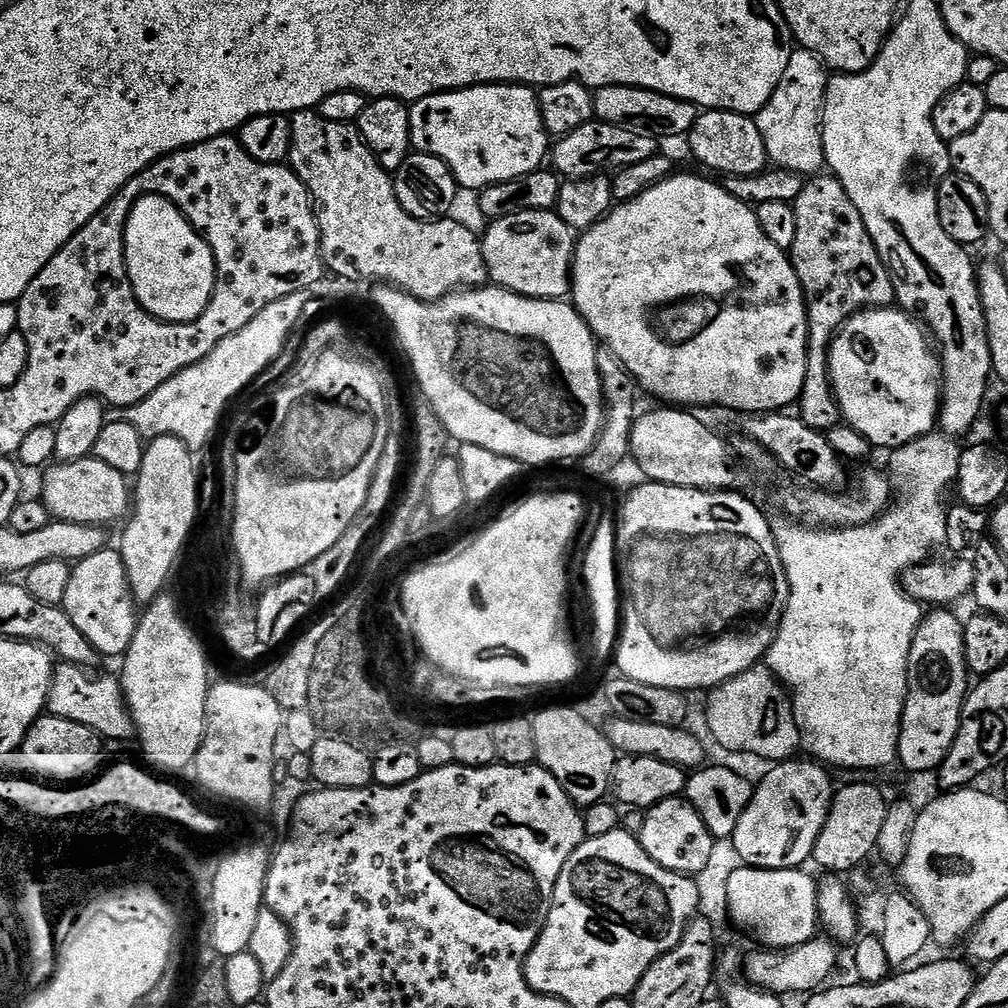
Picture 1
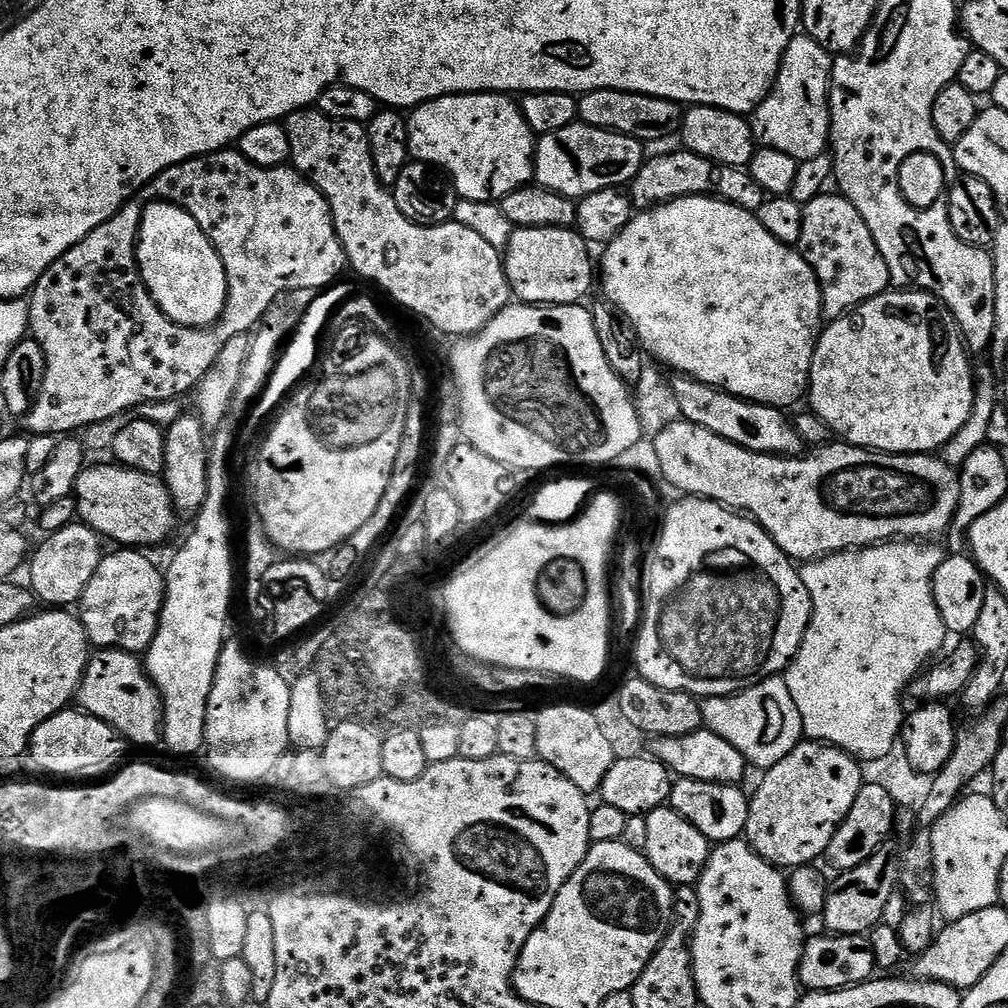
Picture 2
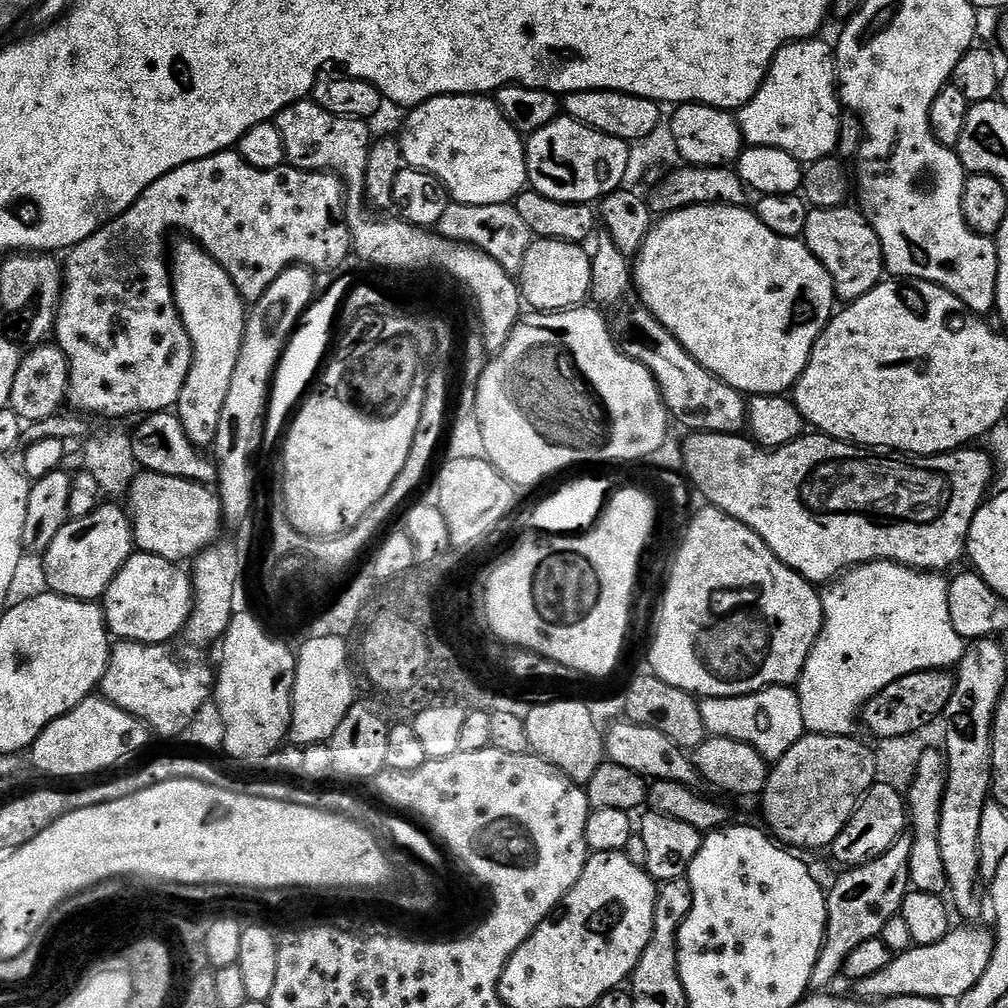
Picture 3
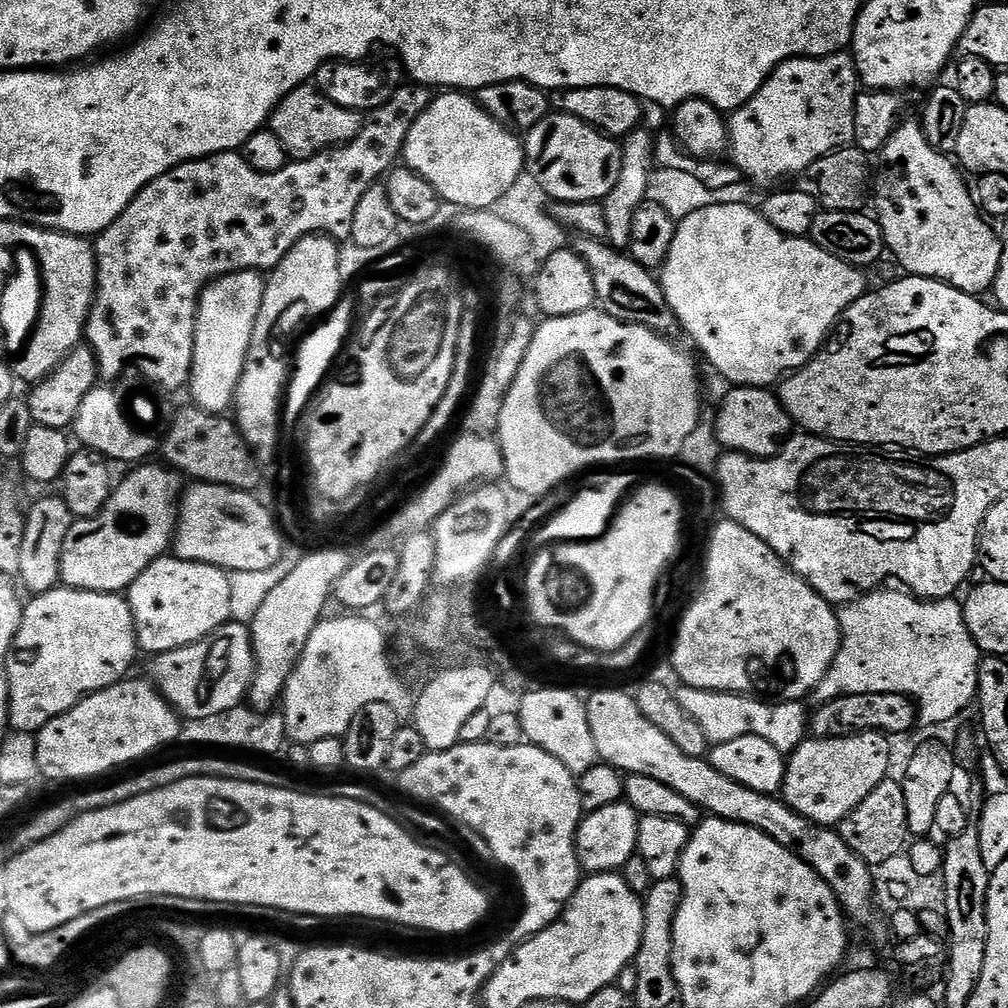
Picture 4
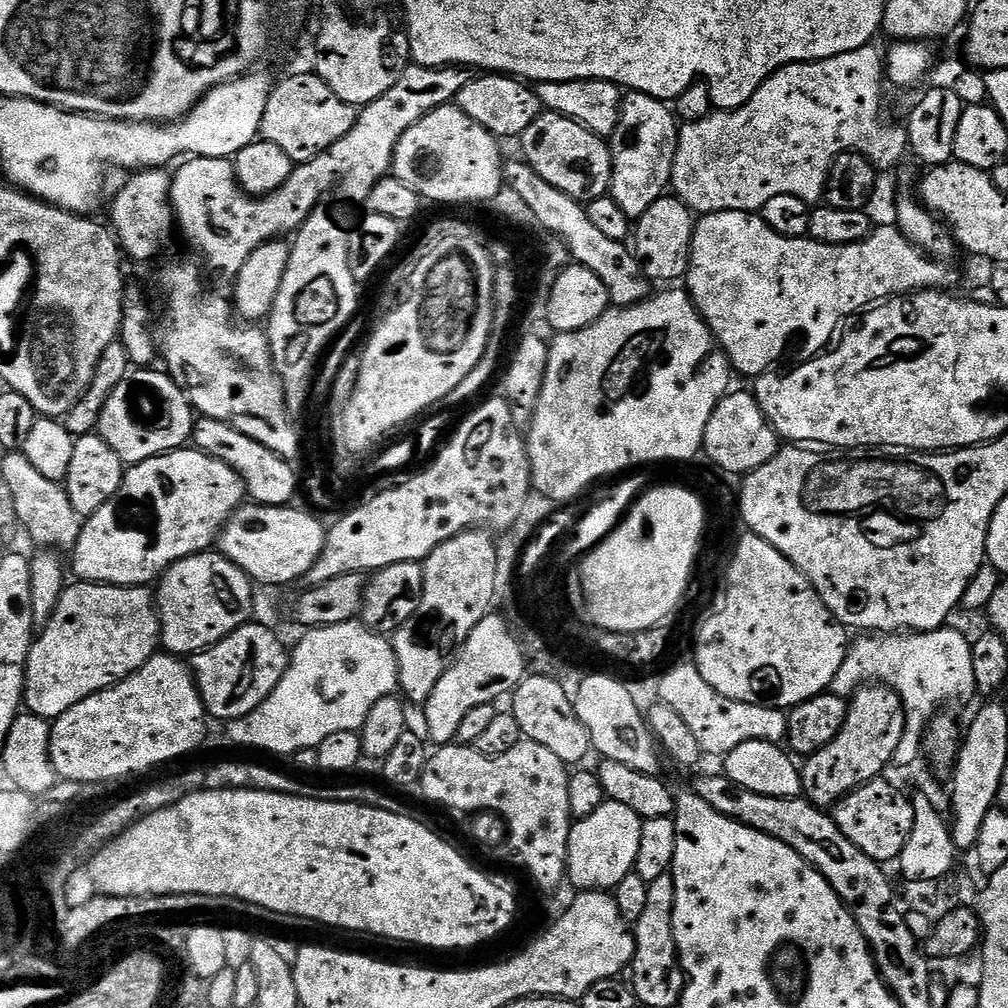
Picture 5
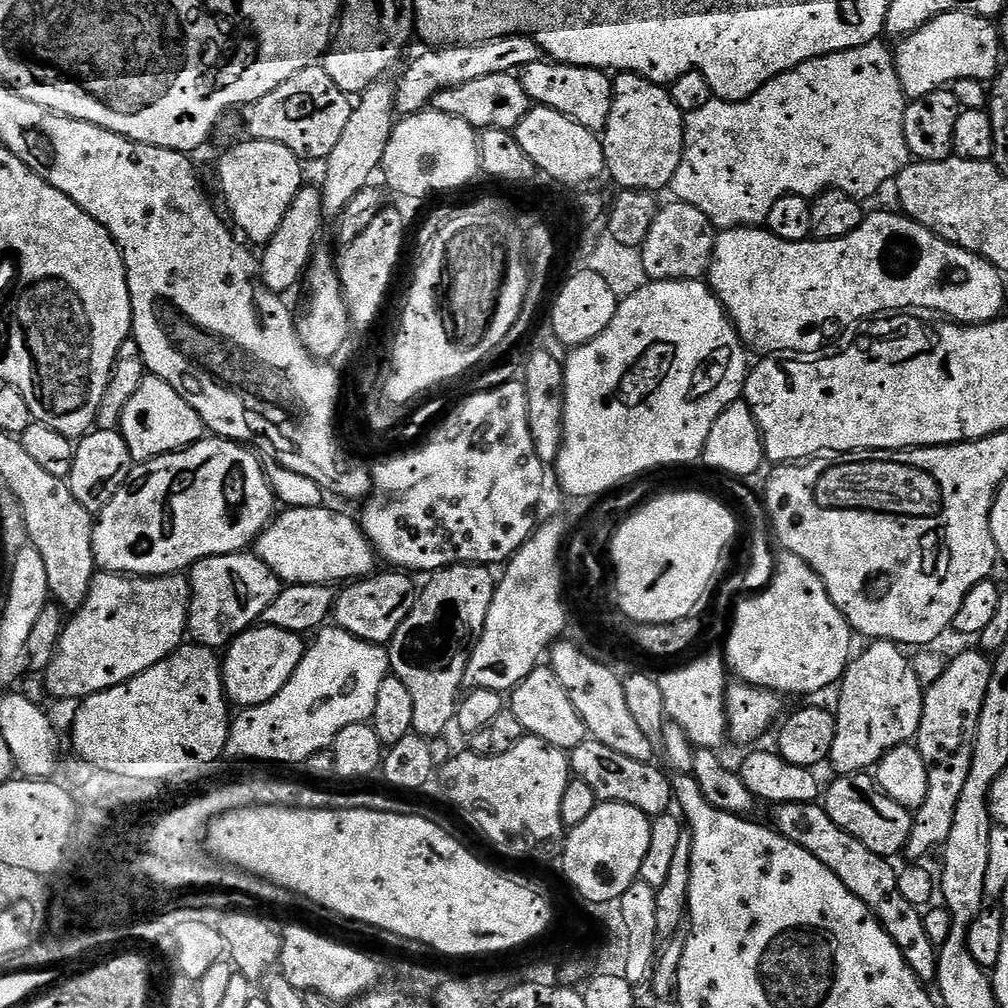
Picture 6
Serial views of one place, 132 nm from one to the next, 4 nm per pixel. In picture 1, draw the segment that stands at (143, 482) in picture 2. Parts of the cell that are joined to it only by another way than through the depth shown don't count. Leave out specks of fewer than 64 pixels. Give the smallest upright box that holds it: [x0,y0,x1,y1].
[42,458,134,526]

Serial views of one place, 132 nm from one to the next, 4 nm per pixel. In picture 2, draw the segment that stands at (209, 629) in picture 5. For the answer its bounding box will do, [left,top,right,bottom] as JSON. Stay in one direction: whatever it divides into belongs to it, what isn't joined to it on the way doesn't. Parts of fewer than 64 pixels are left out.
[78,547,165,654]

